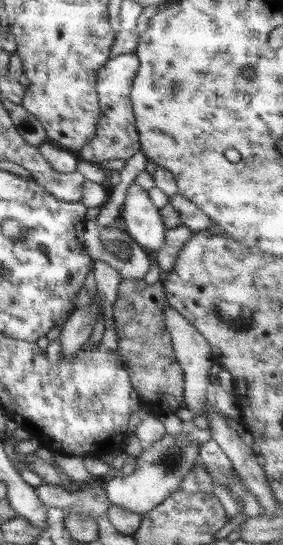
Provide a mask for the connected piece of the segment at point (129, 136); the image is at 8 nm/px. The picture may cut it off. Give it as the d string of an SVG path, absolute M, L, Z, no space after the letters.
M127 53L110 58L97 73L95 88L99 99L101 114L96 126L96 133L77 153L84 160L99 165L106 159L127 160L137 151L141 151L133 105L130 99L134 78L137 76L139 59L135 53Z

